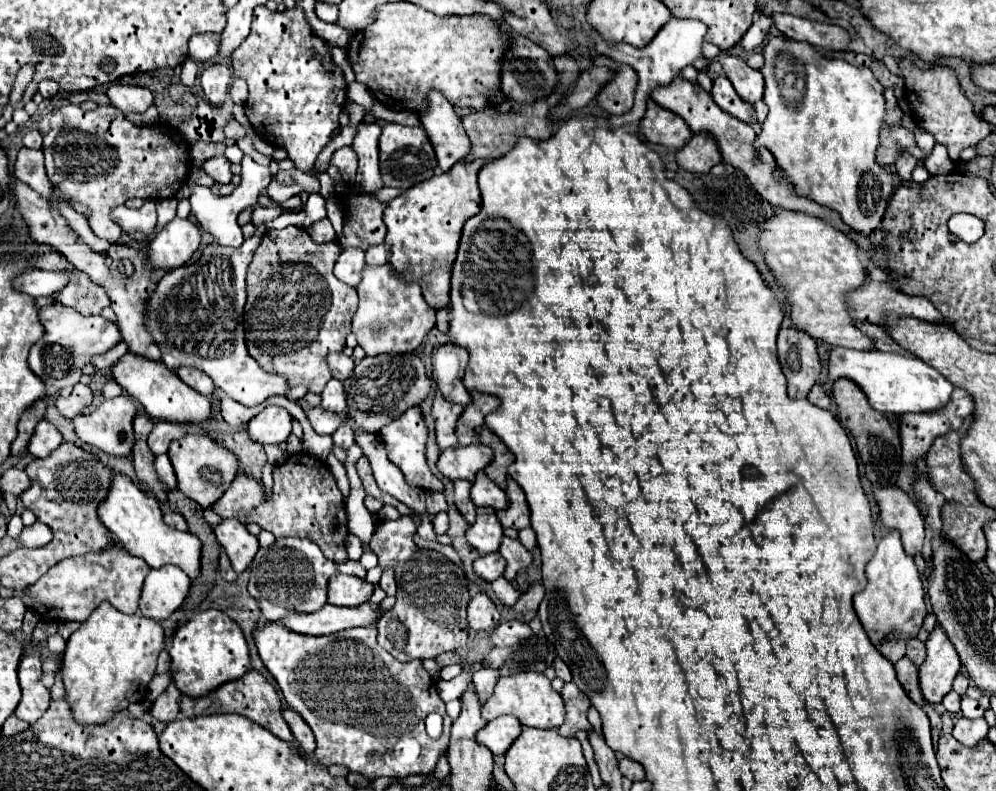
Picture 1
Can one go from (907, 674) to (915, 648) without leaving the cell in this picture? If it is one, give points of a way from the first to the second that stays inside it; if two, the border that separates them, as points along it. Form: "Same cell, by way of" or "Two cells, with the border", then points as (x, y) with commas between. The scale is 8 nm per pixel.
Two cells, with the border (906, 656), (908, 657), (908, 659), (912, 660), (912, 663), (916, 665), (916, 667), (918, 667)

